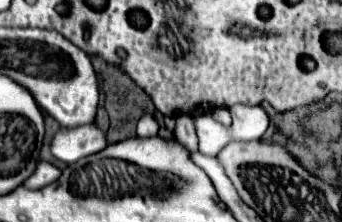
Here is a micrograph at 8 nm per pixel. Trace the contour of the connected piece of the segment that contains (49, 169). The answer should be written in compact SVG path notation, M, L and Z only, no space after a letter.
M42 160L42 162L38 164L36 172L24 182L24 186L30 188L30 190L34 190L34 188L42 188L42 186L46 186L46 184L58 180L60 174L62 174L62 172L60 172L52 162L44 162L44 160Z

